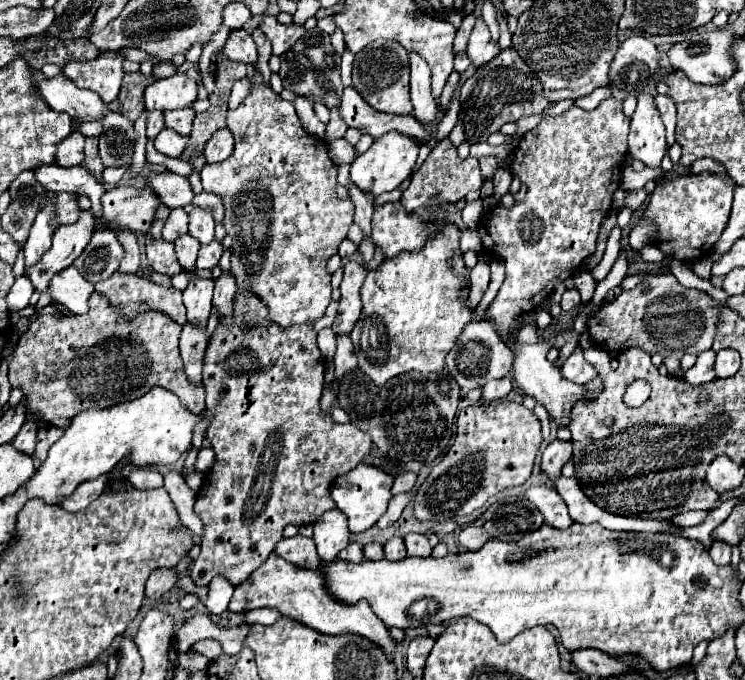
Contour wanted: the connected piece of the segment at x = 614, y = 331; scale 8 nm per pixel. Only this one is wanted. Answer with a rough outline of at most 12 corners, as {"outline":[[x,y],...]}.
{"outline":[[648,274],[588,322],[606,352],[712,348],[720,304]]}

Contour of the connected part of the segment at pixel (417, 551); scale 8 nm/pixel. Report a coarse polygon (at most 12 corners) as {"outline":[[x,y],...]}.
{"outline":[[406,534],[408,556],[432,554],[426,534]]}

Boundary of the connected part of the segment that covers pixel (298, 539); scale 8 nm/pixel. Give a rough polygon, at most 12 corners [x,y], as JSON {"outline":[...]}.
{"outline":[[282,538],[274,554],[298,568],[318,570],[314,540]]}

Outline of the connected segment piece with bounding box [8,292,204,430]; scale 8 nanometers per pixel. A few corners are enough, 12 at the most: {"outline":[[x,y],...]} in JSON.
{"outline":[[102,294],[86,316],[42,314],[10,384],[66,430],[88,408],[174,392],[186,380],[164,312],[126,318]]}

